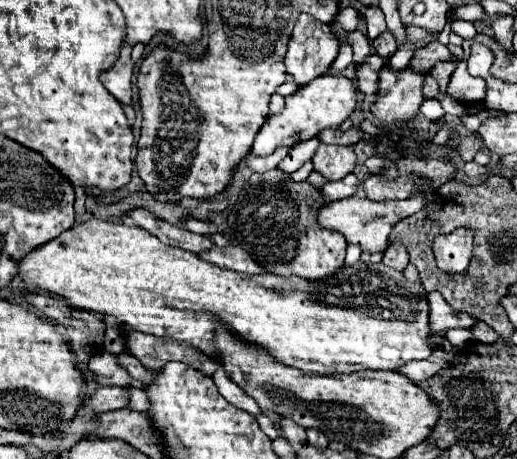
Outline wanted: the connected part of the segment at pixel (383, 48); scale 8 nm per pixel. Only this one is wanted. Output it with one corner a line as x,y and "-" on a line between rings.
385,31
385,33
381,33
375,41
373,41
373,49
381,55
381,57
391,57
395,51
397,51
397,45
395,45
395,37
389,33
389,31

